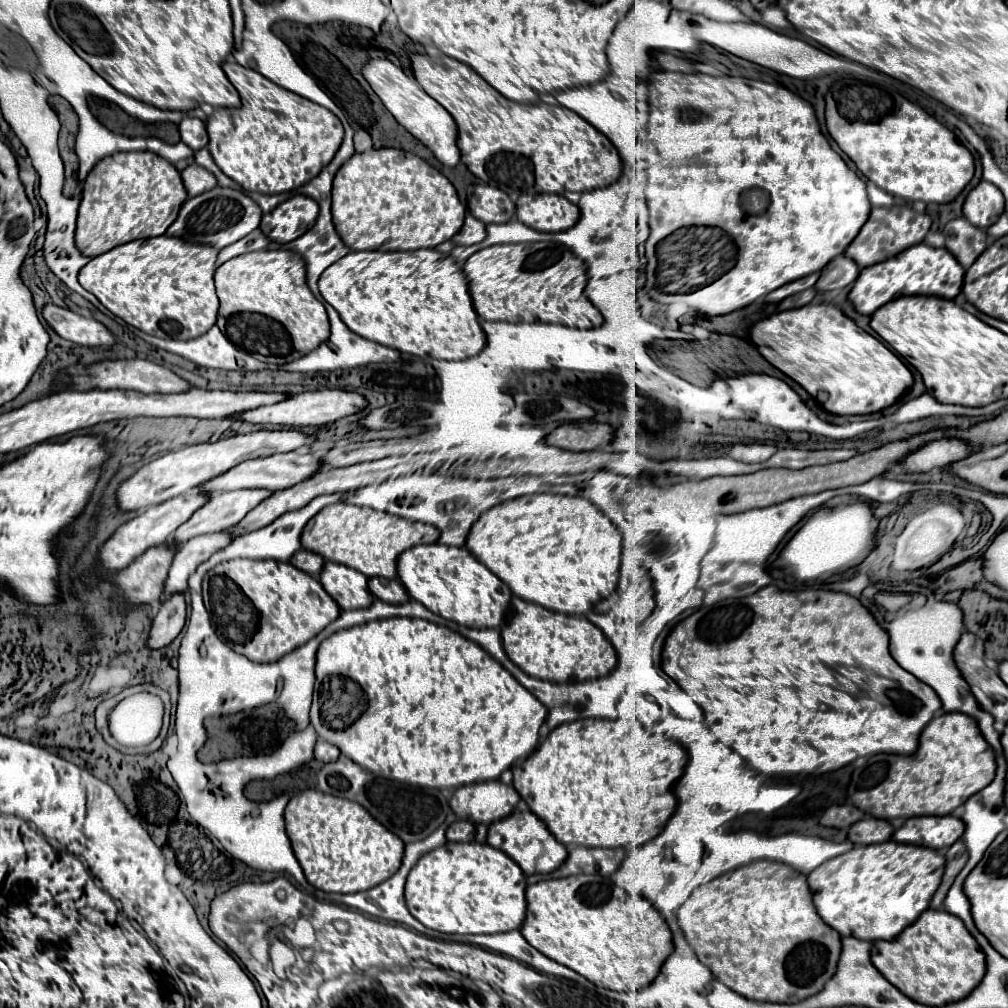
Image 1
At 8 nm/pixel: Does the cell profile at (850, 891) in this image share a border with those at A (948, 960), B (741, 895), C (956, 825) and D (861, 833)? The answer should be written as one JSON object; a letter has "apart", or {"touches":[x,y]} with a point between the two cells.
{"A":{"touches":[901,930]},"B":{"touches":[817,912]},"C":{"touches":[916,844]},"D":{"touches":[872,844]}}

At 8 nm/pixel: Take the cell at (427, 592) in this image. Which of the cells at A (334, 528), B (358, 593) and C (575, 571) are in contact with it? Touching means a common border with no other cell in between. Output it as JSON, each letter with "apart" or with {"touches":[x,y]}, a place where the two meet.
{"A":{"touches":[409,548]},"B":"apart","C":{"touches":[489,569]}}

